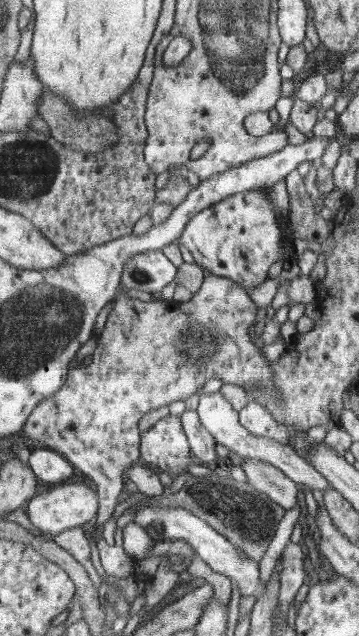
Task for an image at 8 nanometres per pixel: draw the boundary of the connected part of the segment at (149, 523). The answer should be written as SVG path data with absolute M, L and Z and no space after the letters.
M139 507L135 512L134 520L157 541L179 539L189 542L213 571L223 574L231 580L235 597L255 596L256 602L260 602L261 596L267 592L267 583L263 584L261 576L259 576L259 562L247 554L240 554L237 546L234 546L223 534L217 532L214 527L211 527L209 522L198 518L192 511L174 507Z

